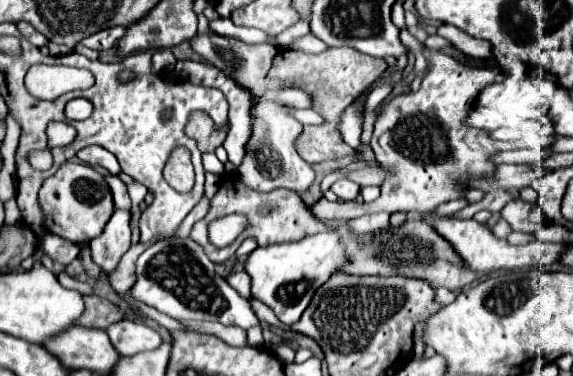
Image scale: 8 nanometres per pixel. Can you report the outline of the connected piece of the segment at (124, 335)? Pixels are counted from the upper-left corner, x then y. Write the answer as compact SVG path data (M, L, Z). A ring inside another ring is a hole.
M128 319L110 325L106 333L110 335L110 341L116 351L126 357L142 351L152 351L162 345L162 337L154 329L150 329L146 323L134 323Z

